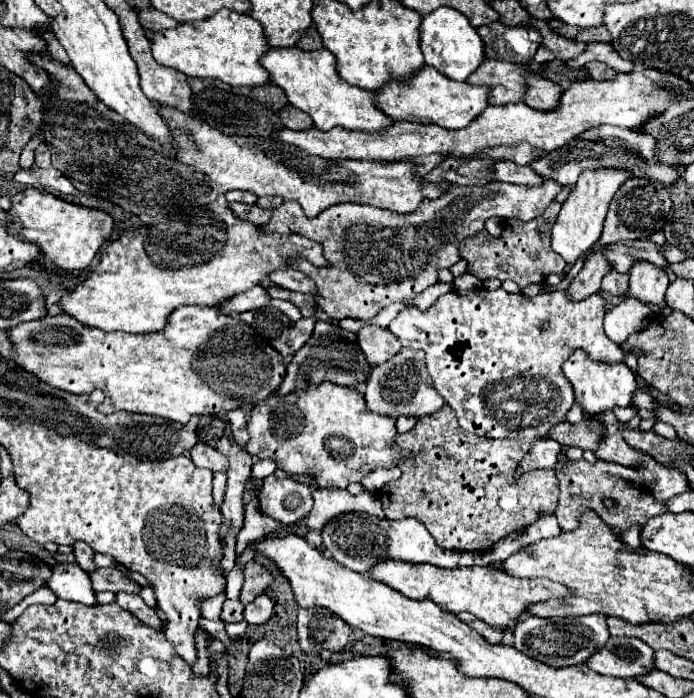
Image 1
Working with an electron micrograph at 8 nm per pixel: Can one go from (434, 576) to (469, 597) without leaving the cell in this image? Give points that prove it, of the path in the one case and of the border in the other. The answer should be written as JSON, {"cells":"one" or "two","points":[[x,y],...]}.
{"cells":"one","points":[[440,588]]}

